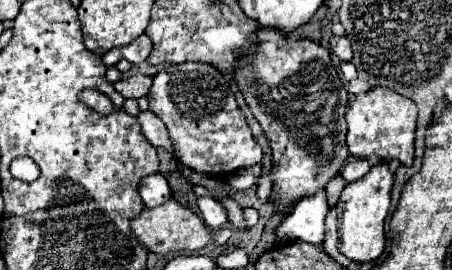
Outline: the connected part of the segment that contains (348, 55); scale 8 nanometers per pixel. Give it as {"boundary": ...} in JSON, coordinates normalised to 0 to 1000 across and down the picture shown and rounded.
{"boundary":[[[735,133],[730,170],[735,170],[735,193],[739,193],[757,230],[774,230],[774,222],[779,222],[779,178],[774,178],[774,156],[770,156],[765,133]]]}

